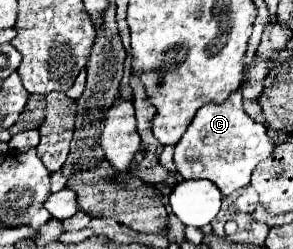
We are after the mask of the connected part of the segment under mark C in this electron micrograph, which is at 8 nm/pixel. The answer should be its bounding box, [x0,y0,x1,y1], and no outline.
[175,88,277,194]

